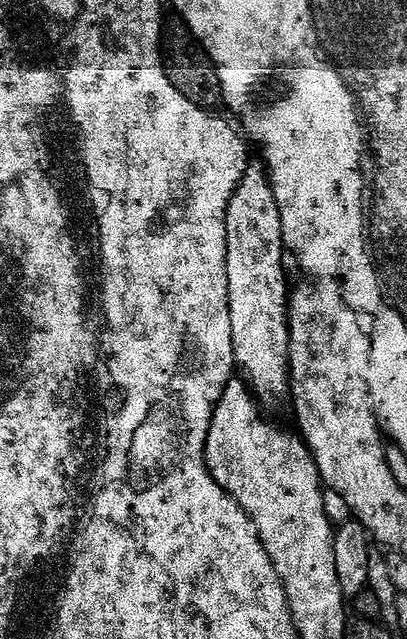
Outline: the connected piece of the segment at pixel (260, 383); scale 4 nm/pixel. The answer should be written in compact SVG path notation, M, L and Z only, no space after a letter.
M260 160L249 161L246 172L234 192L234 196L228 205L226 212L226 234L228 236L228 252L226 254L226 266L228 268L228 299L230 300L230 328L232 329L232 347L236 357L236 366L242 373L243 381L247 382L249 387L257 395L263 394L284 394L287 395L290 390L290 371L288 369L288 353L290 352L290 332L288 331L288 299L290 297L290 285L288 278L284 275L284 254L286 258L286 247L284 244L284 233L282 232L282 216L278 212L278 200L274 200L272 191L272 182L268 179L268 171Z

